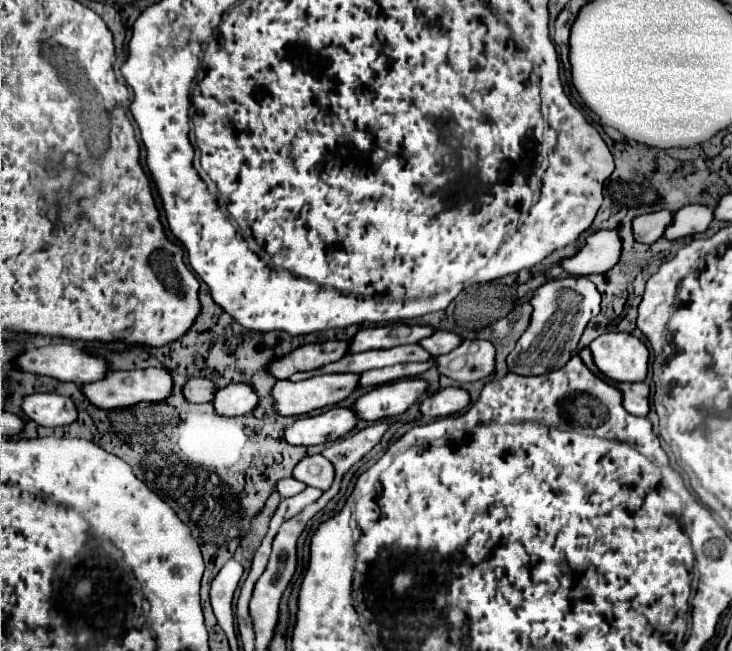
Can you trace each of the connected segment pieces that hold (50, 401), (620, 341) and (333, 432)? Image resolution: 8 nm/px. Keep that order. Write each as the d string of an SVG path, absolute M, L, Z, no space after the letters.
M31 394L23 402L23 412L39 426L67 426L77 420L75 404L59 394Z
M609 332L591 344L595 366L613 382L643 382L647 376L649 352L633 334Z
M335 406L317 416L299 418L293 426L285 430L285 440L295 446L313 446L335 442L357 424L357 416L351 408Z

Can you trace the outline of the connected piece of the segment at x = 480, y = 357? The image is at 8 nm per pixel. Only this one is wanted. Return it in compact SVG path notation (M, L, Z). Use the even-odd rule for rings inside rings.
M463 340L459 348L437 356L437 370L461 384L487 378L495 370L495 346L487 340Z

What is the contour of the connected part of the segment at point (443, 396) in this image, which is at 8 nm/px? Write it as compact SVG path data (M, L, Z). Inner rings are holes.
M443 388L421 398L421 414L429 418L447 418L463 412L471 404L471 396L463 388Z

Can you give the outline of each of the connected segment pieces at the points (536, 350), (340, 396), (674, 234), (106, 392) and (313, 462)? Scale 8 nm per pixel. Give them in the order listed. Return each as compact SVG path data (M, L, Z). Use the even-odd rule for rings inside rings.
M567 276L543 284L535 292L531 306L533 306L531 324L527 332L517 341L513 352L507 356L509 370L521 376L539 376L565 366L567 360L573 356L573 350L577 348L577 342L587 322L599 314L601 296L587 276Z
M327 374L301 382L279 380L273 388L275 408L283 416L299 416L339 404L359 386L357 374Z
M693 204L693 206L685 206L679 212L675 212L675 220L673 226L669 226L665 230L665 238L669 240L677 240L689 234L699 234L705 232L713 222L713 210L701 204Z
M145 368L145 370L131 370L131 372L111 370L105 376L105 380L83 386L83 394L99 408L125 408L137 402L159 402L165 400L169 392L173 392L173 376L167 368Z
M321 454L303 458L293 470L293 478L319 490L329 490L329 486L333 484L333 476L335 476L333 464Z

